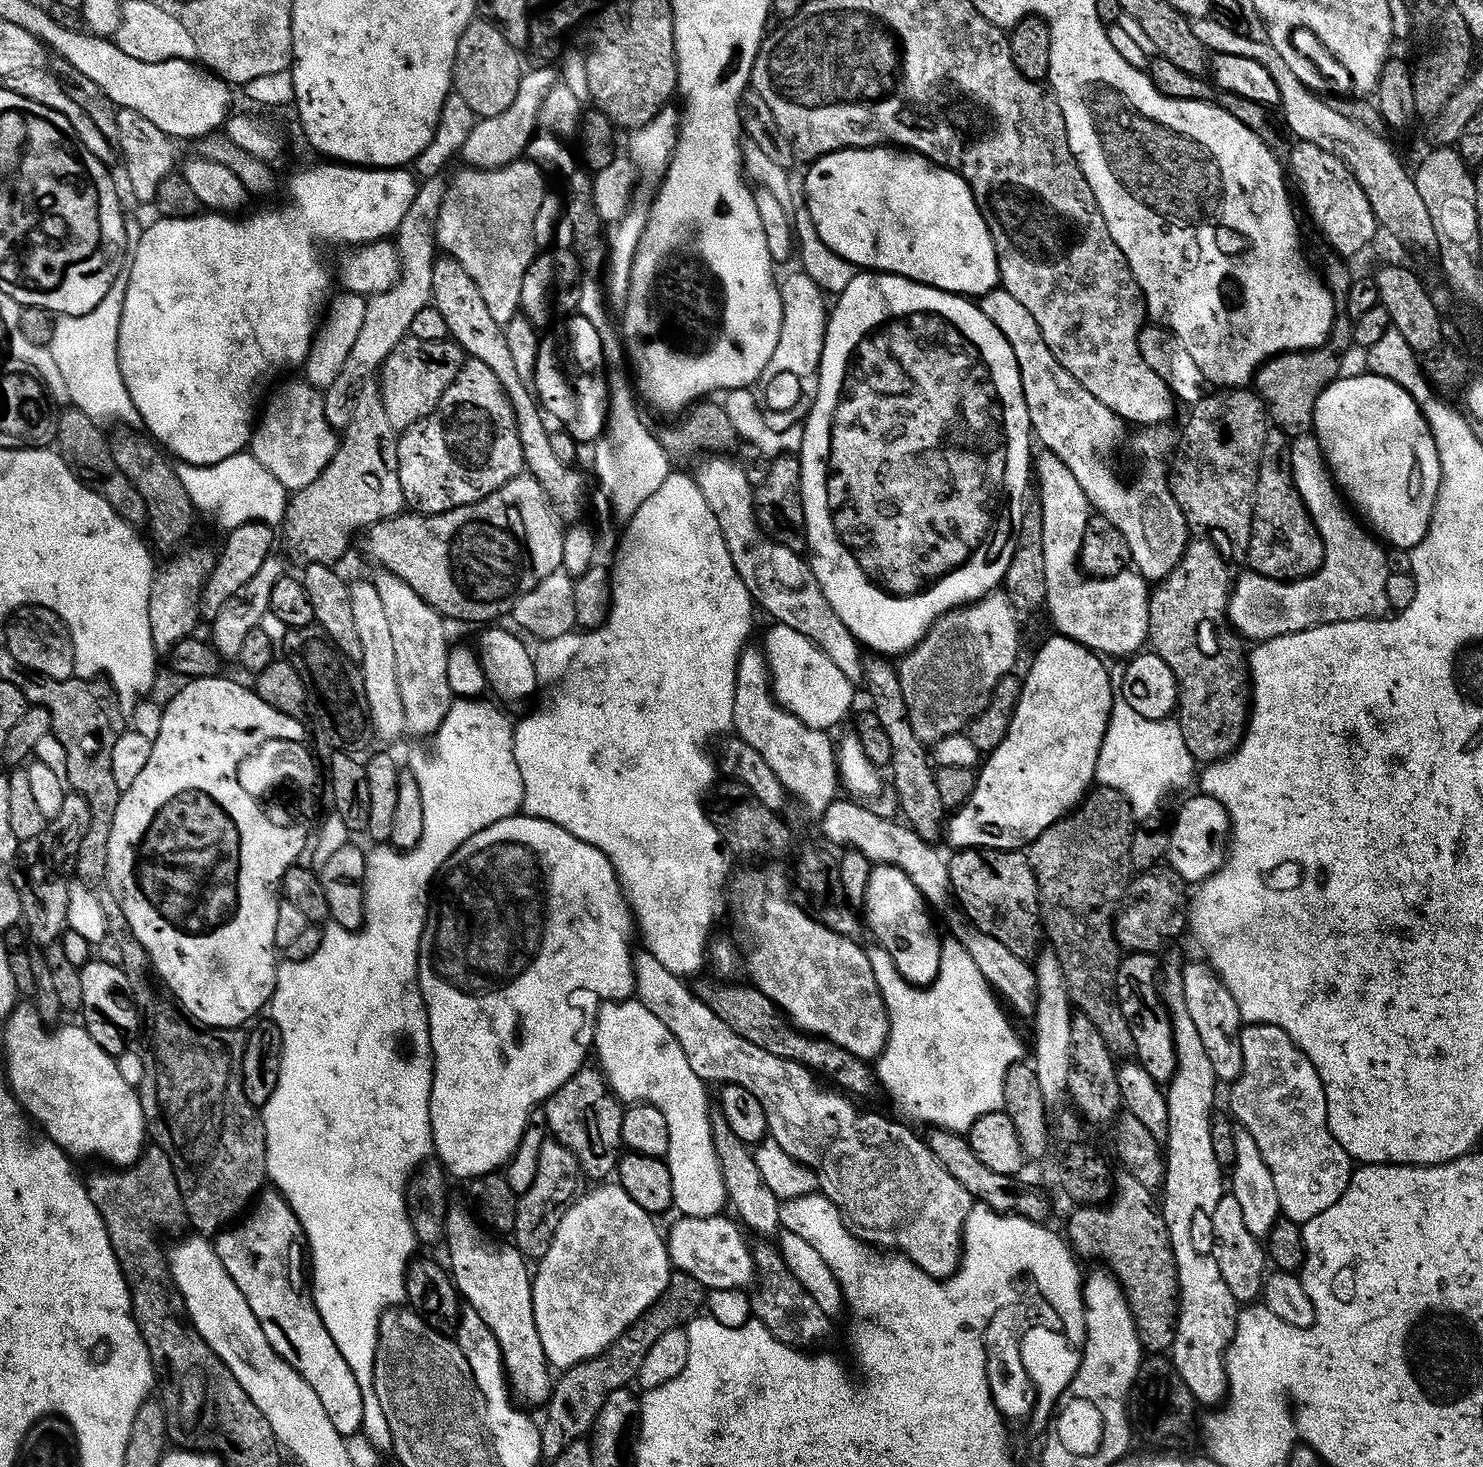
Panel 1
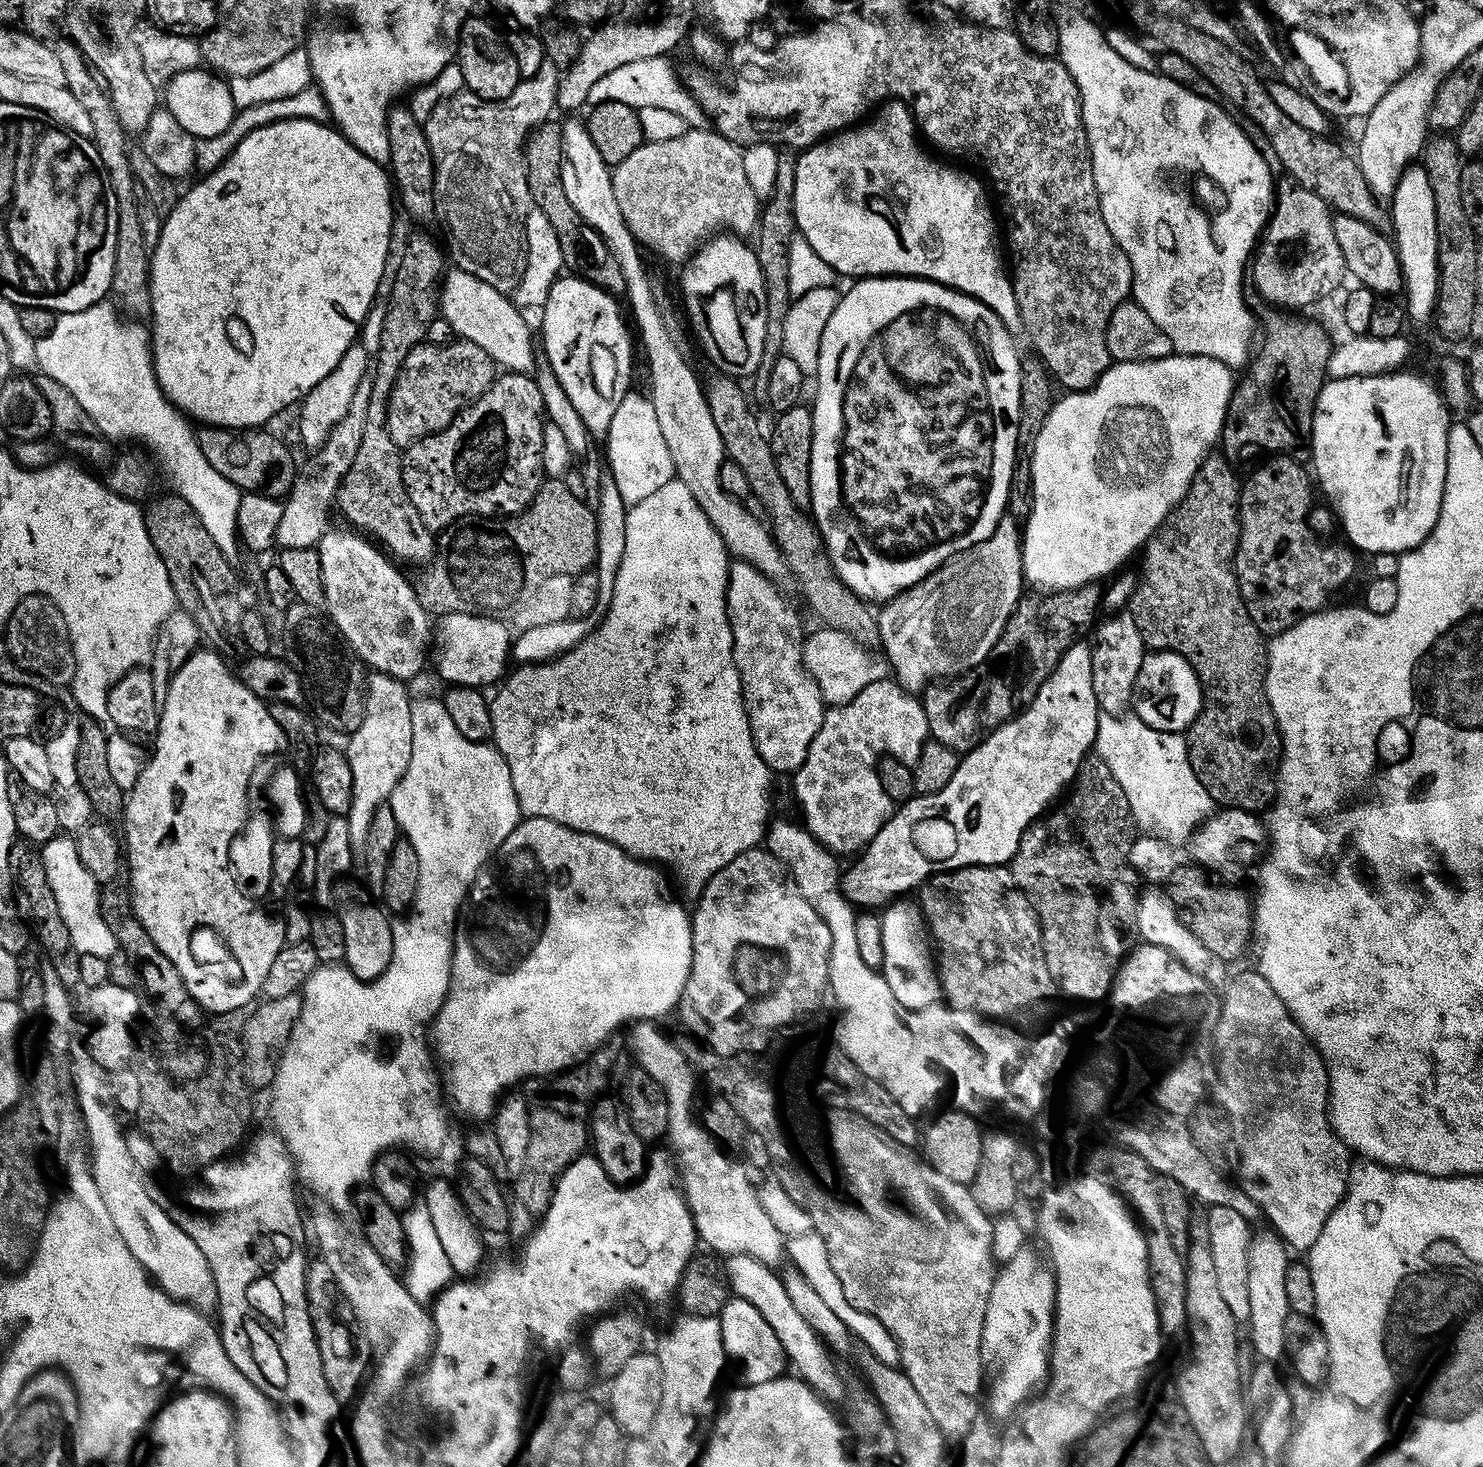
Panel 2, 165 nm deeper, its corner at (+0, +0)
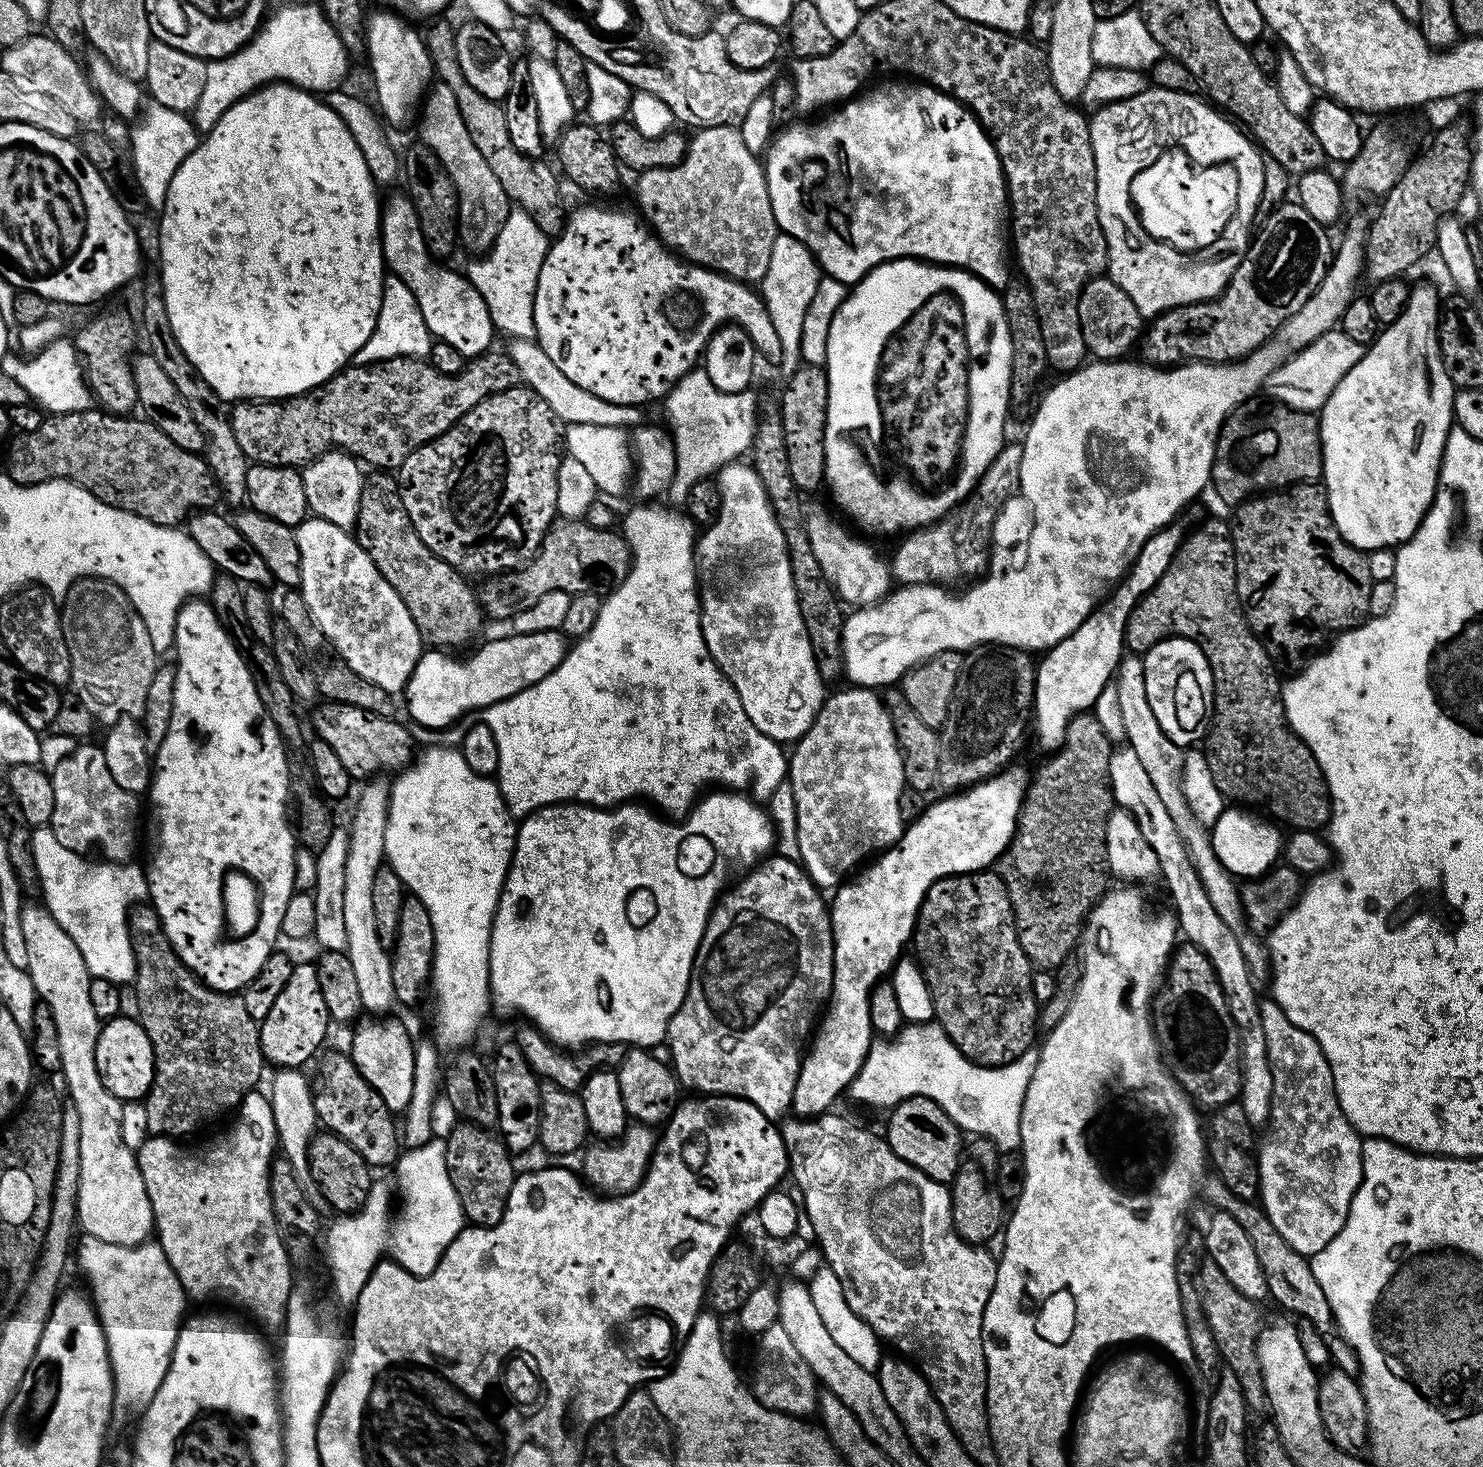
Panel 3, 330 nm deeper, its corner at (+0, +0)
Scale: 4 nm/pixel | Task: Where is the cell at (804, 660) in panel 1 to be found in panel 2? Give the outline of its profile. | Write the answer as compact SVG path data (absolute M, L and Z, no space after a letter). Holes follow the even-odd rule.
M820 626L817 632L809 631L804 642L804 663L808 672L816 679L820 692L829 705L850 702L859 692L866 690L876 680L889 675L890 668L883 655L875 656L871 647L859 644L854 638Z

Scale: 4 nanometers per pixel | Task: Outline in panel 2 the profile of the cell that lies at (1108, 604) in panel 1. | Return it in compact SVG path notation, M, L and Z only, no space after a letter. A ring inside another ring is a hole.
M1120 610L1112 615L1116 616L1110 617L1109 620L1101 619L1100 629L1098 629L1099 624L1095 629L1096 644L1091 645L1092 681L1101 713L1122 716L1129 711L1133 703L1138 670L1142 670L1146 649L1142 634L1138 630L1138 622L1131 611Z

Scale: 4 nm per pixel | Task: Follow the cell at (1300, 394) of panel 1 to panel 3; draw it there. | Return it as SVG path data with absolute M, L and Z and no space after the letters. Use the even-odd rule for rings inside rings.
M1253 398L1239 404L1231 414L1224 426L1222 438L1216 443L1216 462L1212 465L1212 478L1210 481L1211 487L1216 487L1216 492L1220 495L1220 500L1224 504L1233 504L1239 506L1249 498L1255 497L1257 494L1263 493L1265 490L1279 490L1289 487L1293 484L1307 484L1316 482L1324 475L1324 447L1320 441L1320 417L1315 412L1299 412L1298 409L1292 408L1289 404L1282 404L1279 400L1271 398Z

